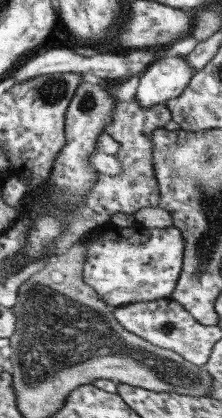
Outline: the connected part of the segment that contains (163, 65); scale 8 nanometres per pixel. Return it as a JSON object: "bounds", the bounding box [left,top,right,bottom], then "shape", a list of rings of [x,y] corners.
{"bounds":[135,55,194,108],"shape":[[[162,55],[149,62],[137,88],[135,98],[141,108],[166,104],[182,94],[194,71],[183,56]]]}

